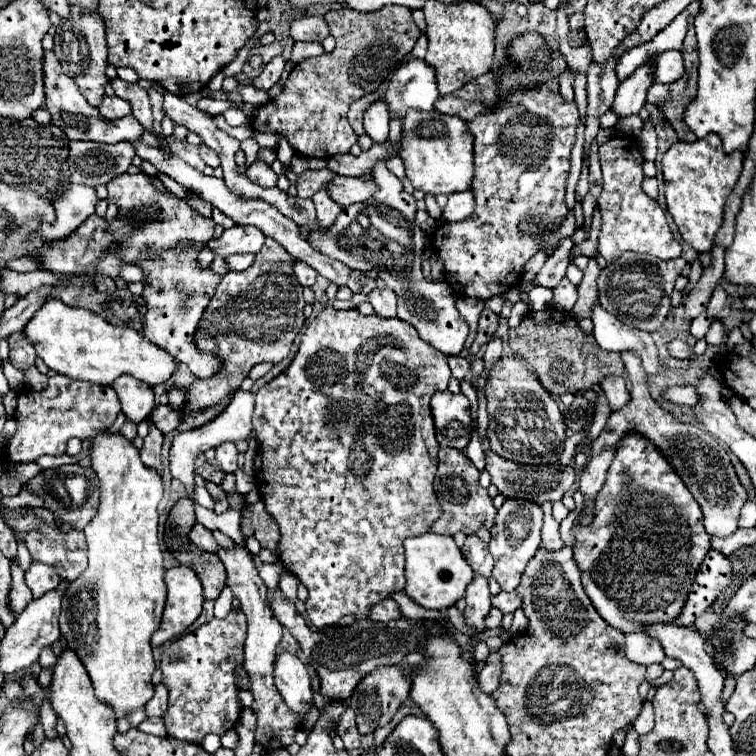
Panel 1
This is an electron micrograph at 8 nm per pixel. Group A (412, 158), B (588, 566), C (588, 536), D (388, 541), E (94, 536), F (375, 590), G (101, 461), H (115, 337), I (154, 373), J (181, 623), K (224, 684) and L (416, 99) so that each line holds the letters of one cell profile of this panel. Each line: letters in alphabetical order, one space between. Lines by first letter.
A
B C
D F
E G
H I
J
K
L

